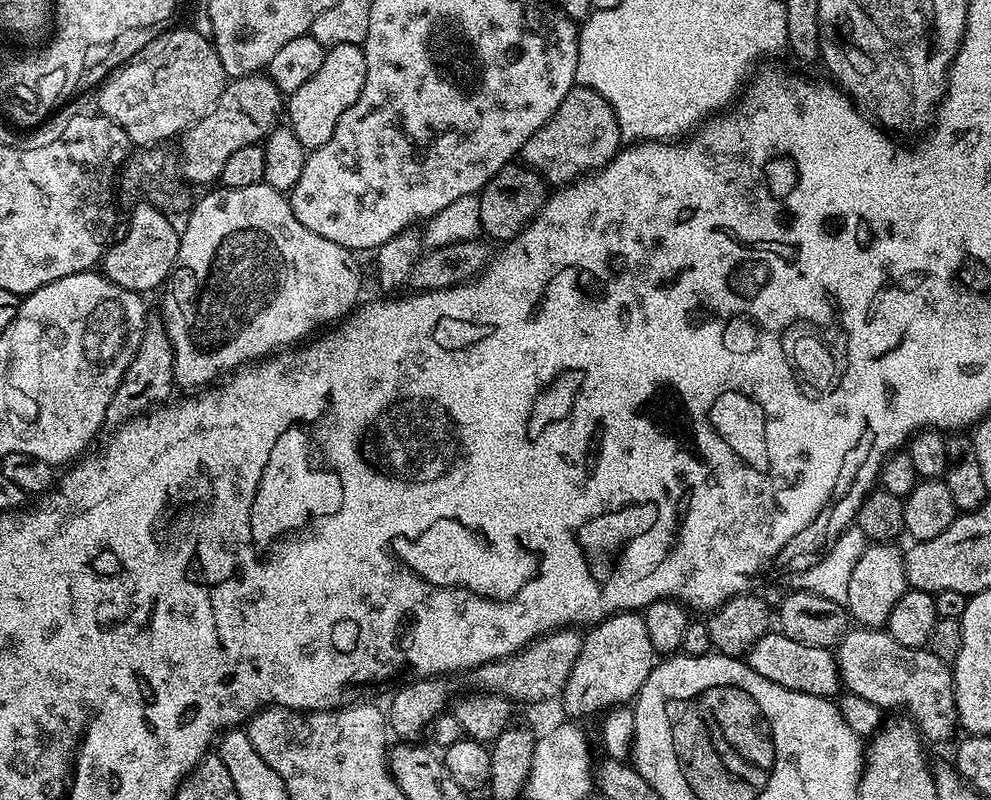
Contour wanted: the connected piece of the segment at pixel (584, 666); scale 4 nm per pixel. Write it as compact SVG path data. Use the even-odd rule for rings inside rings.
M639 611L608 616L589 632L583 637L581 652L563 688L564 708L572 716L592 716L635 701L658 656Z

